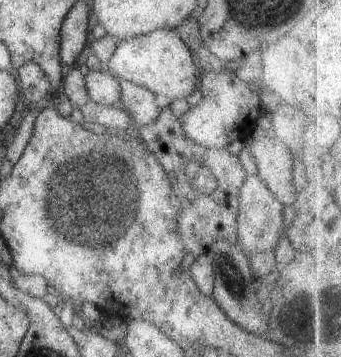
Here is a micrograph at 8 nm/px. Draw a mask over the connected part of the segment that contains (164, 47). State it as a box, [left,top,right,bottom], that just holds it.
[103,29,199,101]

